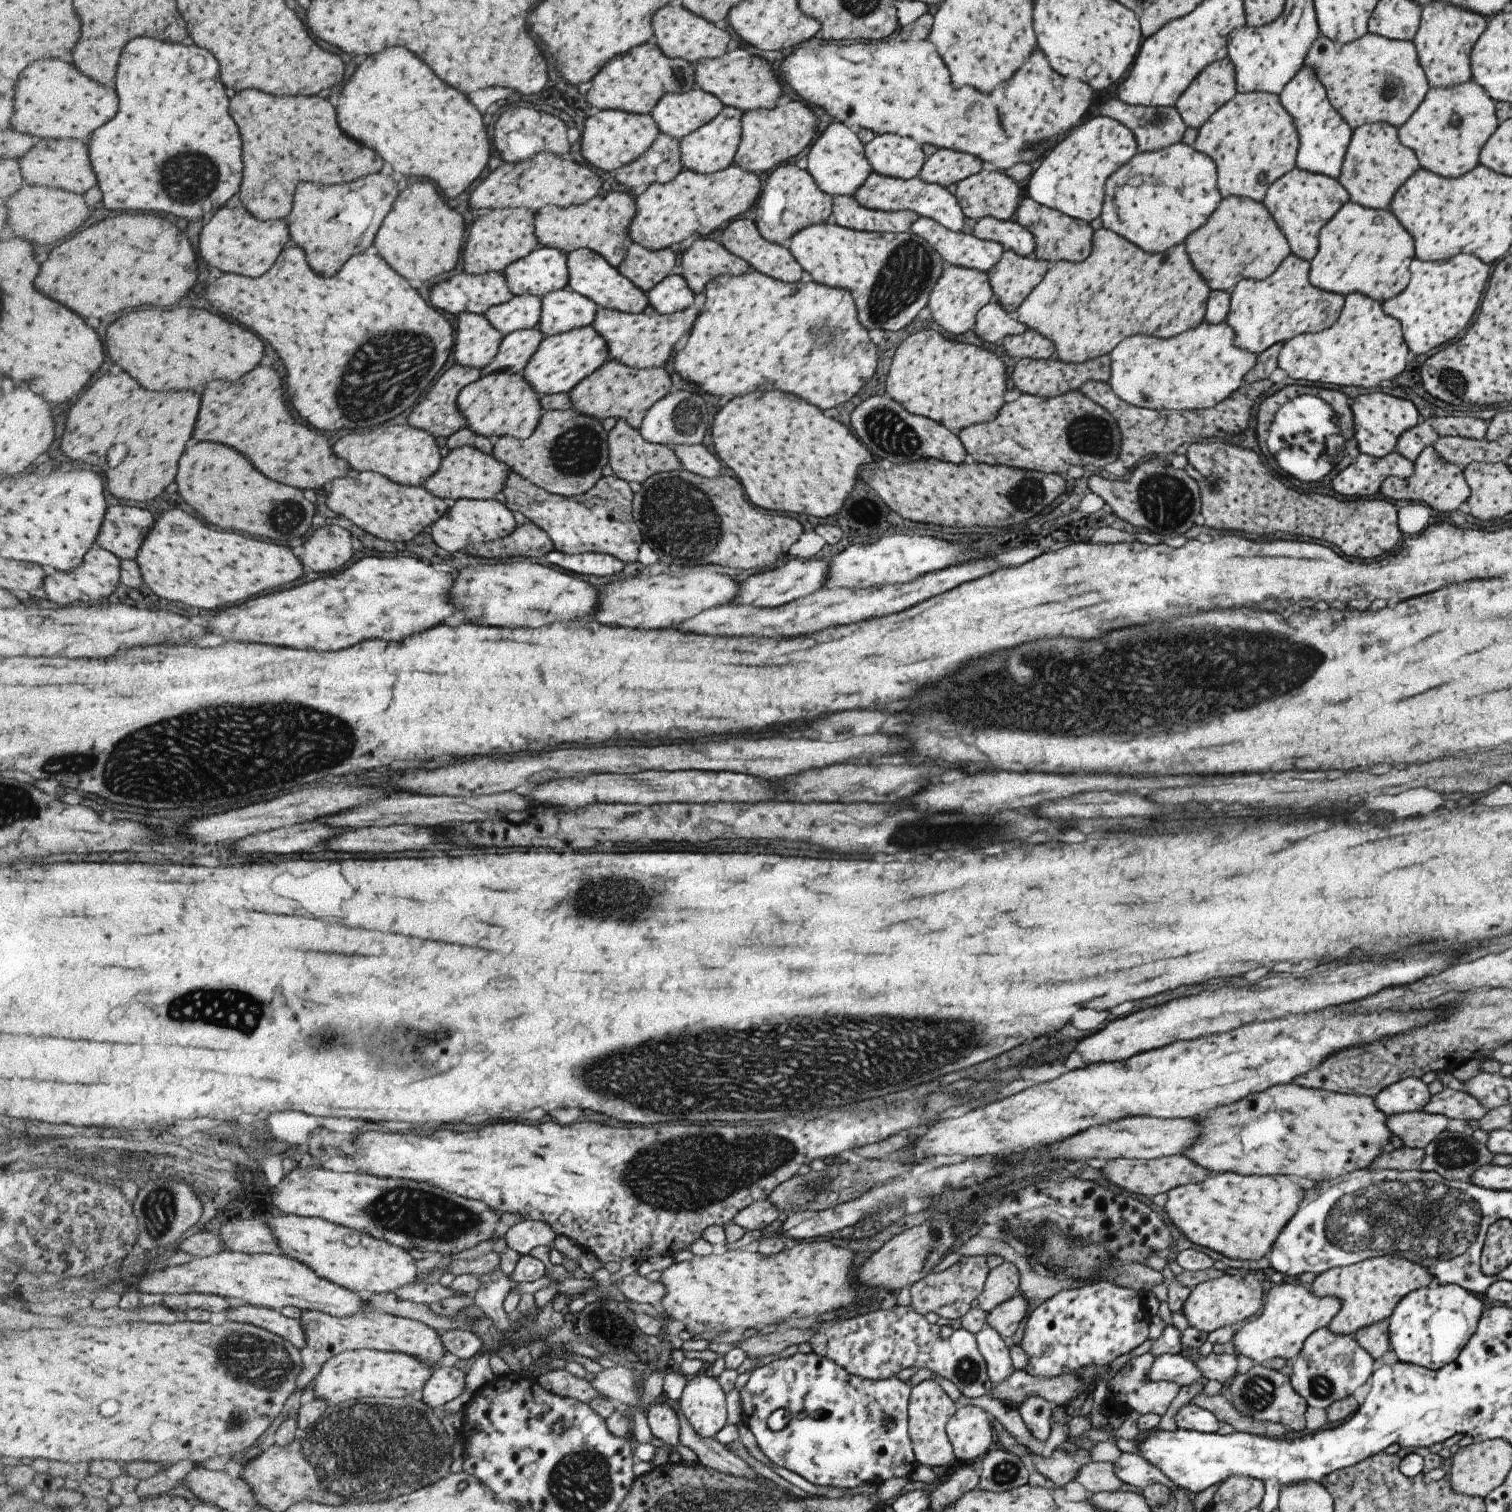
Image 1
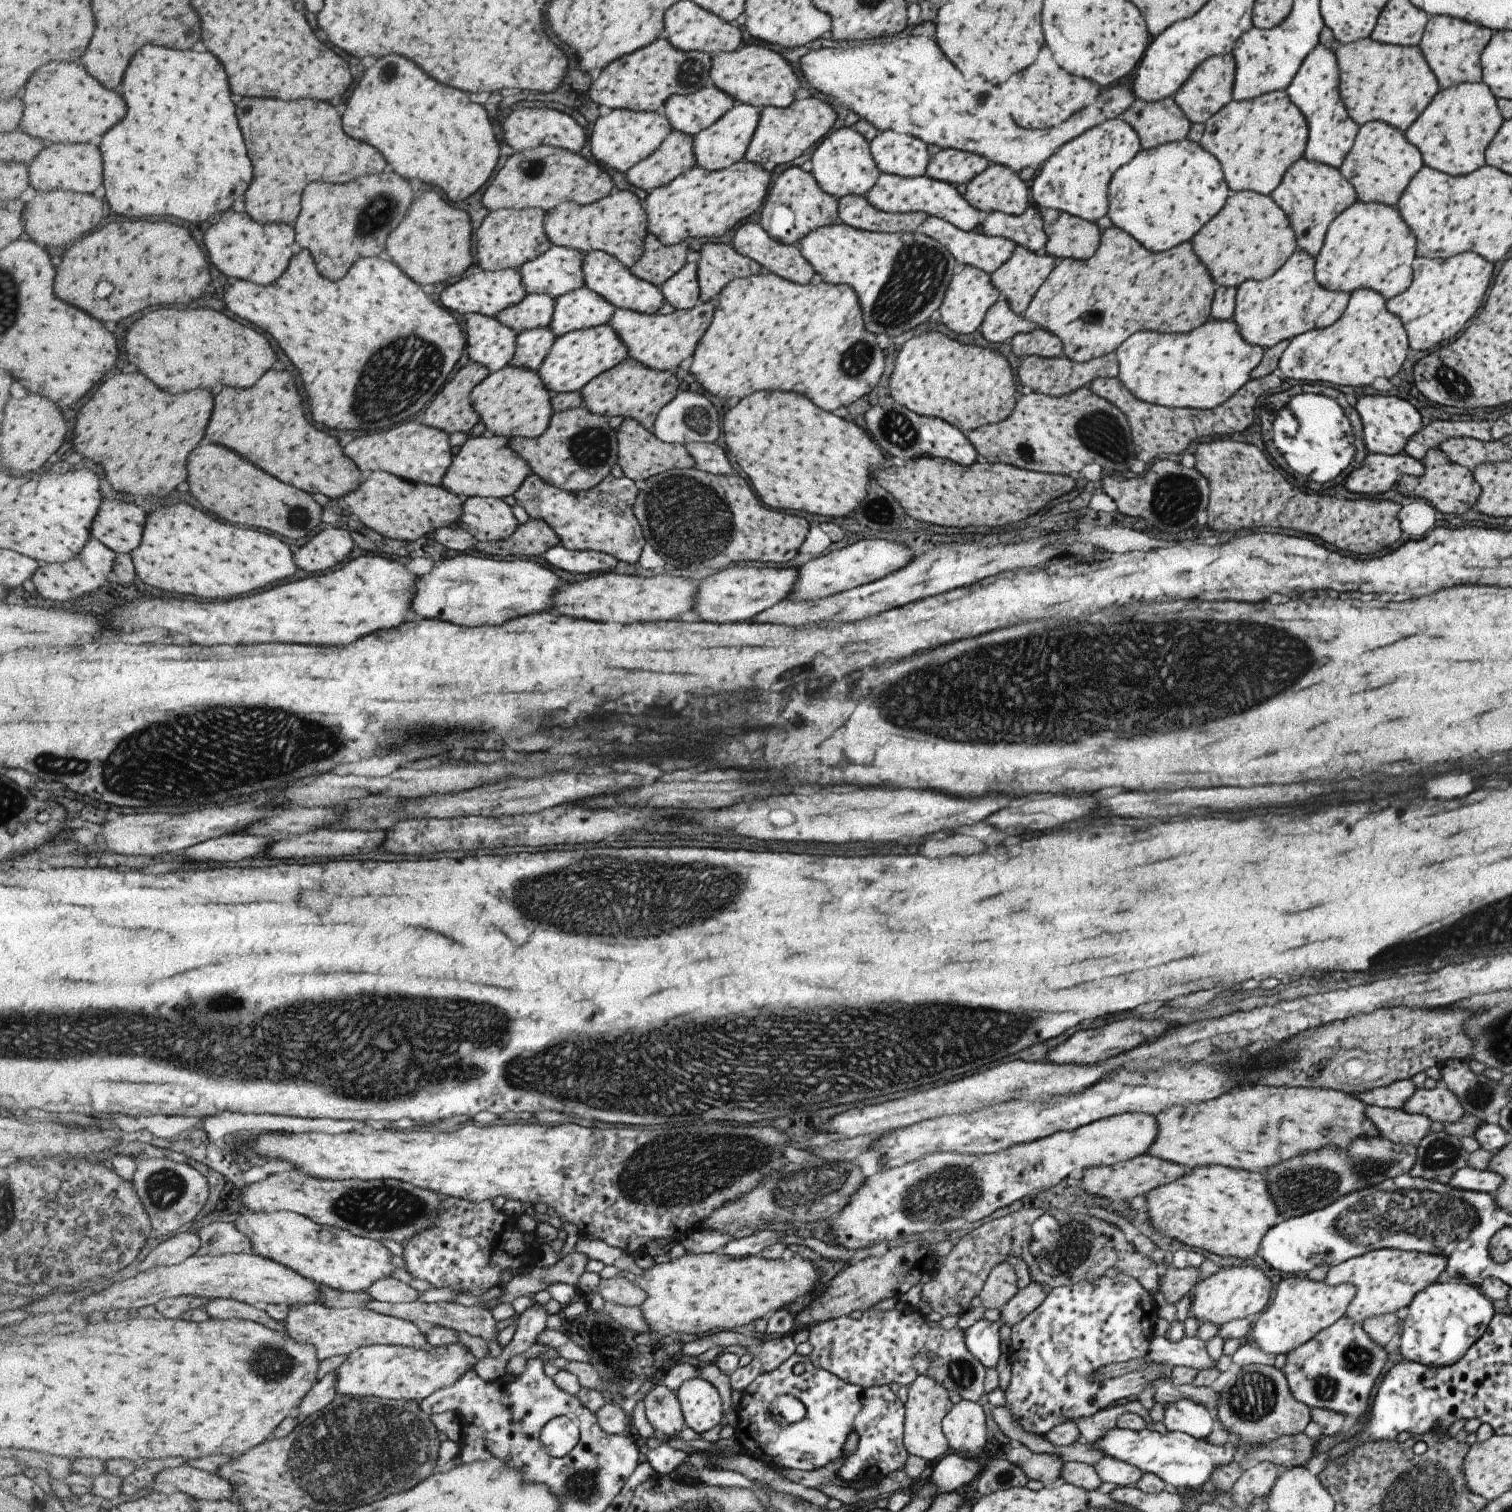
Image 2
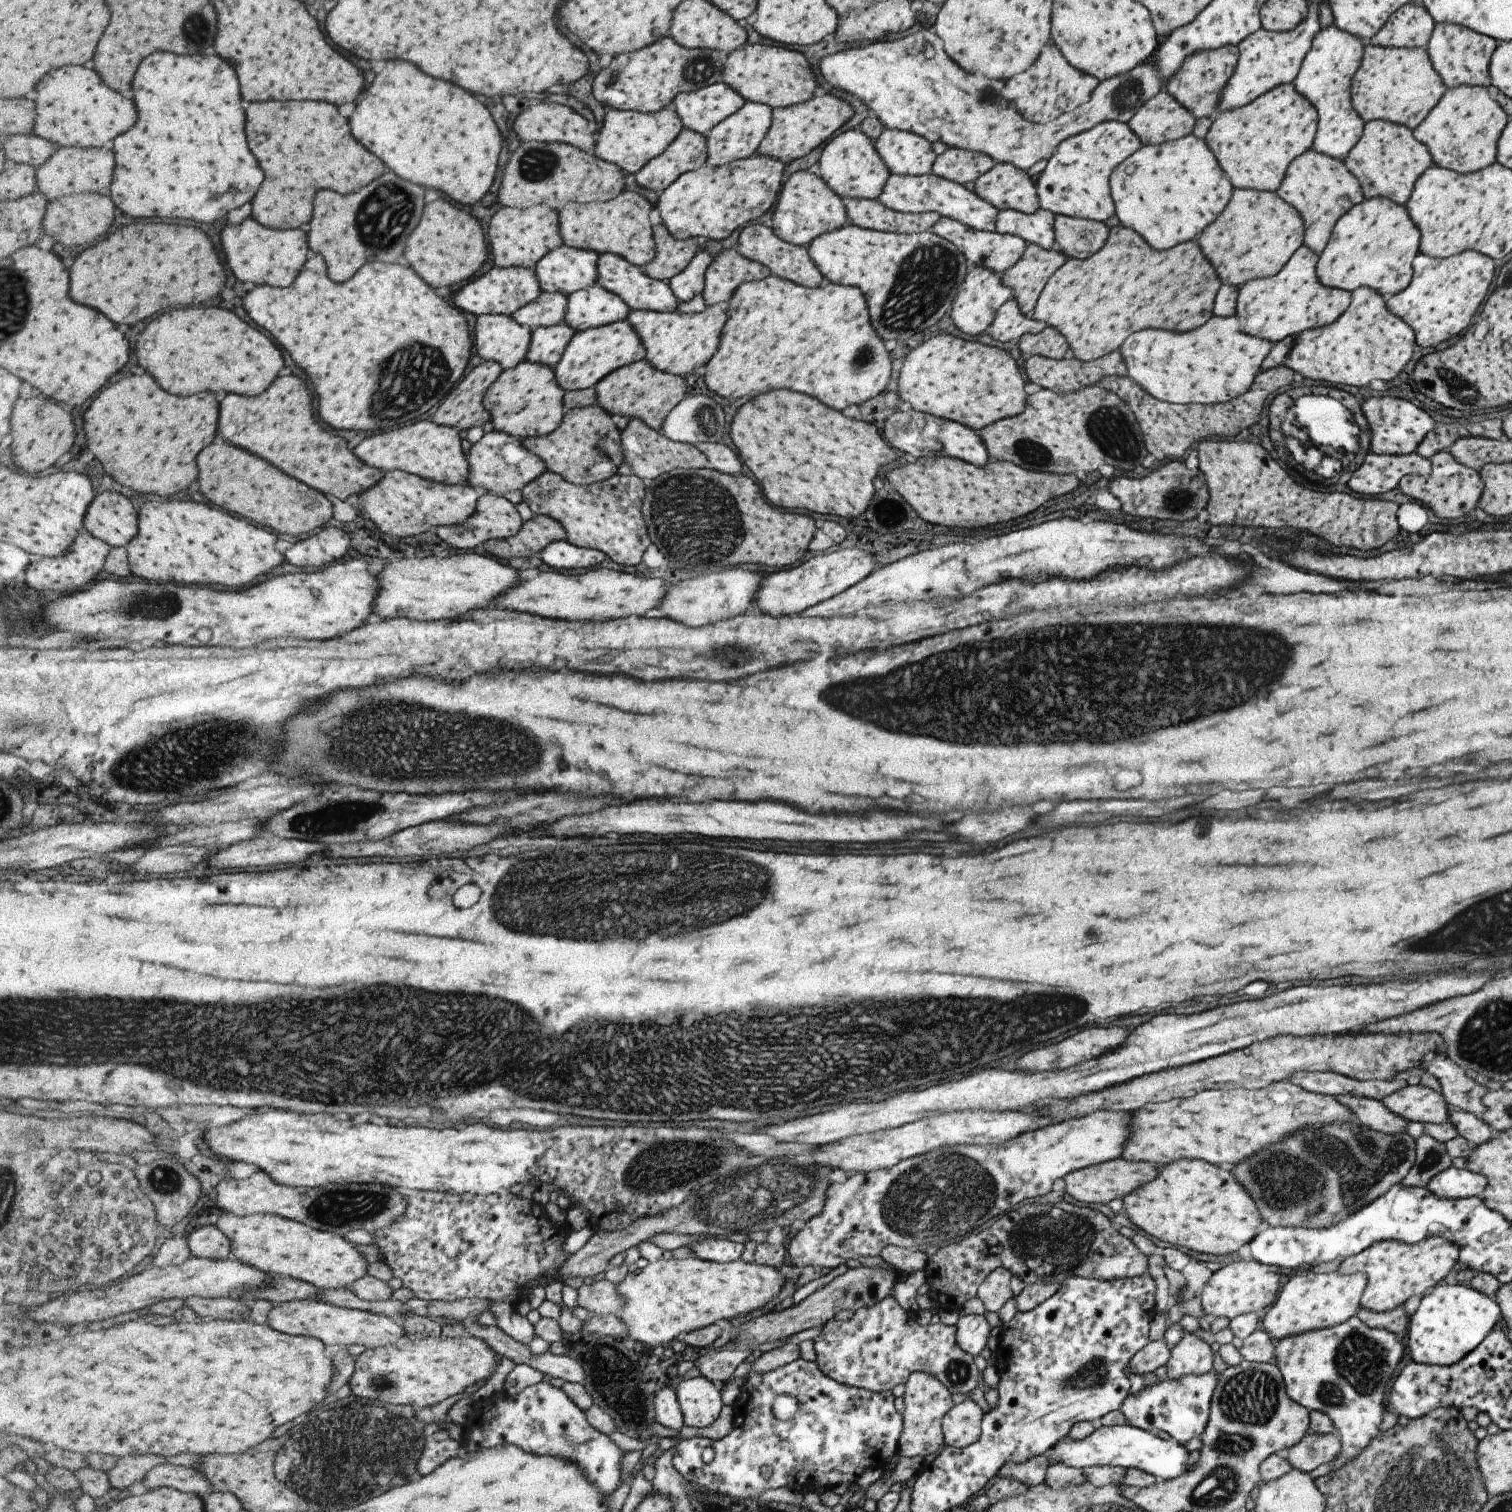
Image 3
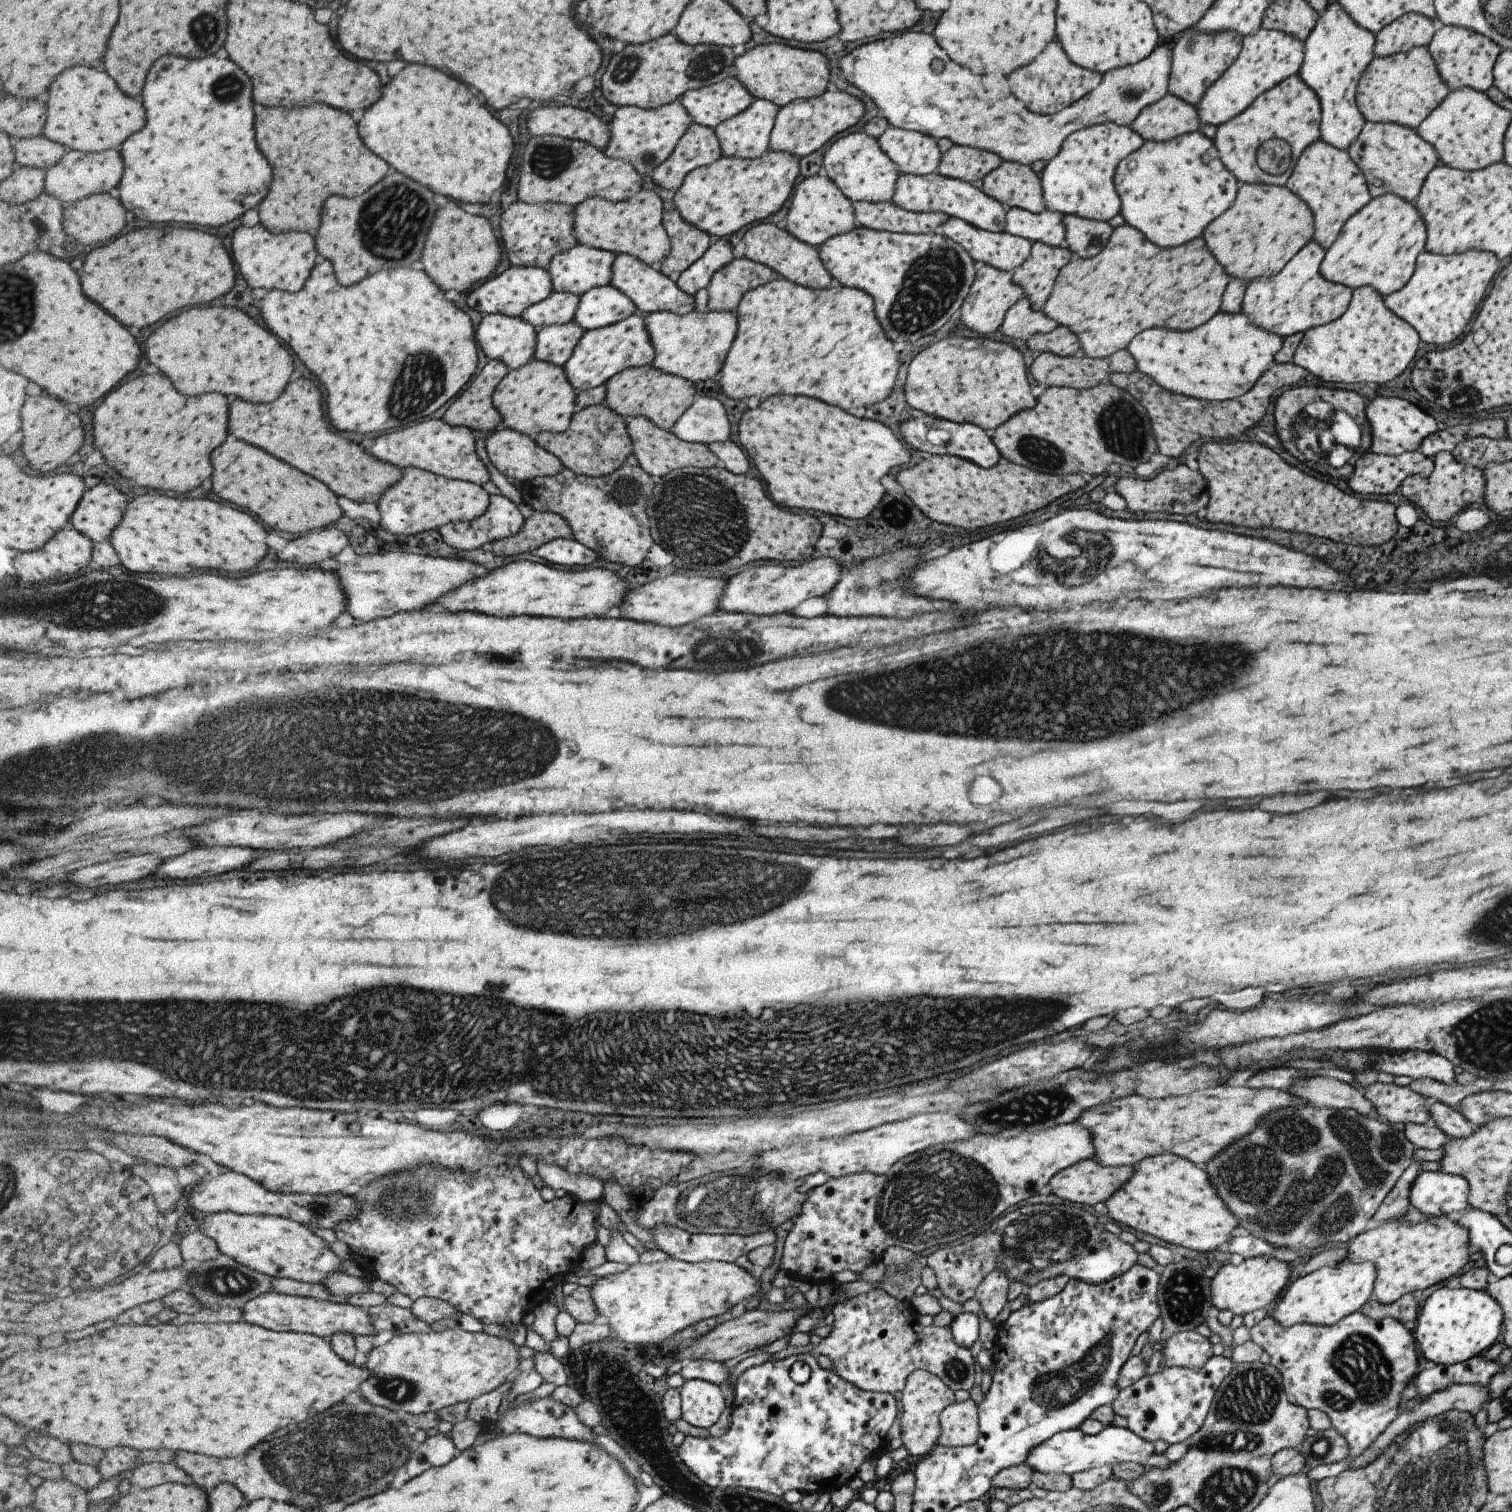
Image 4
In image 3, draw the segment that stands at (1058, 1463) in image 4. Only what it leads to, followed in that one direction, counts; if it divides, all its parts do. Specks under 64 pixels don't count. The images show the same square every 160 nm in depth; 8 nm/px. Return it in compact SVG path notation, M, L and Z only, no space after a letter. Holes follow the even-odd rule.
M1111 1425L1108 1427L1097 1426L1095 1430L1082 1438L1081 1440L1069 1438L1065 1435L1061 1440L1057 1441L1049 1448L1047 1456L1051 1463L1061 1463L1066 1467L1082 1469L1083 1467L1098 1467L1101 1465L1111 1465L1112 1467L1121 1467L1126 1469L1129 1467L1138 1468L1151 1476L1154 1476L1157 1482L1163 1482L1183 1474L1190 1466L1187 1465L1187 1454L1182 1444L1176 1442L1175 1439L1162 1440L1161 1438L1148 1433L1147 1431L1125 1425Z

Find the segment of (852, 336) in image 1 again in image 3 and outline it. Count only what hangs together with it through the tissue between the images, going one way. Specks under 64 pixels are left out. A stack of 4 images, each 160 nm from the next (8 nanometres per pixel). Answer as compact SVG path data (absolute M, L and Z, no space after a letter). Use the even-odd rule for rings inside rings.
M773 274L766 276L765 279L758 281L749 281L743 283L741 287L735 291L735 300L730 300L731 304L731 320L727 322L727 340L723 340L723 348L718 350L719 354L715 356L715 360L709 366L709 376L707 376L707 386L721 396L727 398L743 398L743 396L757 396L763 392L769 392L773 388L789 388L795 392L803 392L807 396L817 398L821 404L833 408L833 410L843 410L851 404L859 404L865 402L873 396L877 396L881 390L885 390L885 384L889 380L889 373L891 372L892 358L887 354L887 350L883 348L883 342L879 340L879 336L873 332L871 324L869 324L869 316L867 316L867 306L865 306L865 298L857 287L850 287L847 285L838 285L837 283L825 284L819 288L807 288L803 285L795 284L794 281L785 280L783 277L778 277Z

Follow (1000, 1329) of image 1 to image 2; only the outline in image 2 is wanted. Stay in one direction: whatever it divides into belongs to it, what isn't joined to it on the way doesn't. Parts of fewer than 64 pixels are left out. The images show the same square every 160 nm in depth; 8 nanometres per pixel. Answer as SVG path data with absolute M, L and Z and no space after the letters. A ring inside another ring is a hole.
M1031 1280L1000 1308L999 1322L1006 1326L1014 1325L1030 1312L1033 1312L1048 1295L1039 1283Z

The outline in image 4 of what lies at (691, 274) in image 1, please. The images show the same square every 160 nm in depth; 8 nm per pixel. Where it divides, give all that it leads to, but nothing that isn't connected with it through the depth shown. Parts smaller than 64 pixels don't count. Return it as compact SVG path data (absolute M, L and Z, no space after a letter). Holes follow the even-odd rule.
M746 256L736 258L731 264L717 271L711 279L708 310L735 312L747 291L781 278L767 265L750 261Z

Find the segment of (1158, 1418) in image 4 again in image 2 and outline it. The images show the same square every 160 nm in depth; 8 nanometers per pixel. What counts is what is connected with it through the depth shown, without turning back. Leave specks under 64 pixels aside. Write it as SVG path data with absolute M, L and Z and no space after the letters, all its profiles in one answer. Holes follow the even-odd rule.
M1179 1399L1164 1405L1161 1424L1166 1430L1204 1439L1216 1427L1213 1414L1205 1405L1189 1399Z

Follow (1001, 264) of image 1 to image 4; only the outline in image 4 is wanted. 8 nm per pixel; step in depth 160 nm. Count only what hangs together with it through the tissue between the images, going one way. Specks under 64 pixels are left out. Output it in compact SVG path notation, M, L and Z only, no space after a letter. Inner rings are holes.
M1035 241L1031 245L1029 256L1011 271L1013 284L1023 289L1024 297L1033 310L1042 310L1059 269L1072 257L1069 249Z

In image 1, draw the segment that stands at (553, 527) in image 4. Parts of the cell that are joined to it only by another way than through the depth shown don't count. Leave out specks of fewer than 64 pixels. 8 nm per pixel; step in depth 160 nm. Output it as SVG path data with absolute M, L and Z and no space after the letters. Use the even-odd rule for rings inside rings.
M529 521L513 534L488 543L475 543L466 548L469 555L481 558L539 558L555 549L554 540L538 524Z

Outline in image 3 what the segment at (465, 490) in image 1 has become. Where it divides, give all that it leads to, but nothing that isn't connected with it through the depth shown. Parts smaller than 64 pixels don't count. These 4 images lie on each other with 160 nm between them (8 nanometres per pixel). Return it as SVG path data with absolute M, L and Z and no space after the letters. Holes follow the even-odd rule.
M489 431L472 445L468 454L470 462L470 480L475 488L491 492L491 490L505 493L513 490L522 490L530 482L538 479L548 471L548 464L531 449L528 449L523 440L511 433Z

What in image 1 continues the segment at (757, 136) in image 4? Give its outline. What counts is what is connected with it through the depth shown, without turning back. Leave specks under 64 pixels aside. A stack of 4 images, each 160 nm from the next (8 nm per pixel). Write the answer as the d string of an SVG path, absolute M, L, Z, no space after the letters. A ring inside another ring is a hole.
M726 107L709 124L681 139L684 168L698 173L716 173L735 164L734 160L742 143L744 114L740 108Z

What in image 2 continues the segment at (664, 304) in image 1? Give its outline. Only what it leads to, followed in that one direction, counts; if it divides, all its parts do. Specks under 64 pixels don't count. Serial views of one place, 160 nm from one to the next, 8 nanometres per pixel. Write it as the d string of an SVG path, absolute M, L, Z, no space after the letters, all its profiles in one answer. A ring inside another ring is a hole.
M698 262L686 263L681 271L662 284L662 291L675 309L691 310L701 304Z

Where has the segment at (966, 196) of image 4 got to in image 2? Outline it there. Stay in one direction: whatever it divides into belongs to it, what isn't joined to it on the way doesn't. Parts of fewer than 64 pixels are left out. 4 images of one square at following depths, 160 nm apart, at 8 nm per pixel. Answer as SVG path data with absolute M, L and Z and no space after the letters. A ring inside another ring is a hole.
M880 173L865 198L873 208L880 211L886 213L924 212L929 217L937 217L950 222L962 231L973 230L983 218L979 210L973 208L963 195L957 193L954 185L929 178L925 174L918 177L900 177Z

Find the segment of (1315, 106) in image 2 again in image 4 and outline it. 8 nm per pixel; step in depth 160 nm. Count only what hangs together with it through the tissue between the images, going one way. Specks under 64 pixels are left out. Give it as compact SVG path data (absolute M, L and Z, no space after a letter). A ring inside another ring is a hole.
M1333 1L1318 15L1303 43L1303 58L1298 74L1318 96L1320 104L1320 138L1337 149L1345 149L1365 124L1355 102L1355 89L1361 73L1374 57L1375 34L1355 24L1354 20Z

